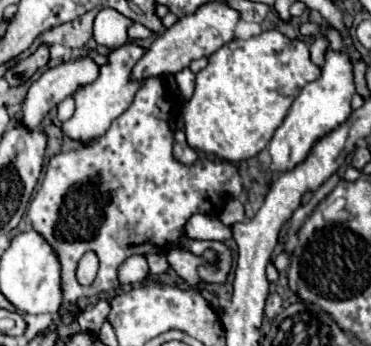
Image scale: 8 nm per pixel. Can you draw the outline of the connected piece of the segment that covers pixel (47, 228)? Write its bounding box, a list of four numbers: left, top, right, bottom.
[28,78,242,314]

